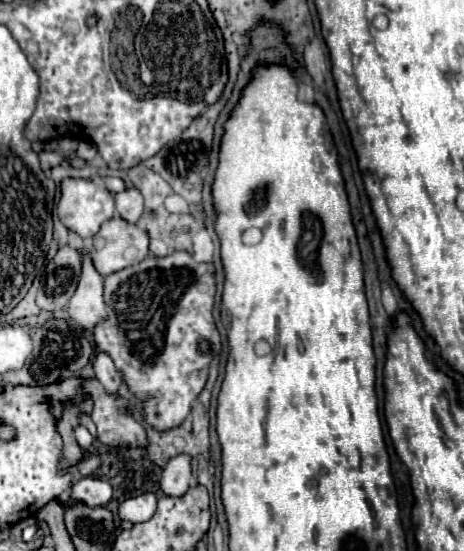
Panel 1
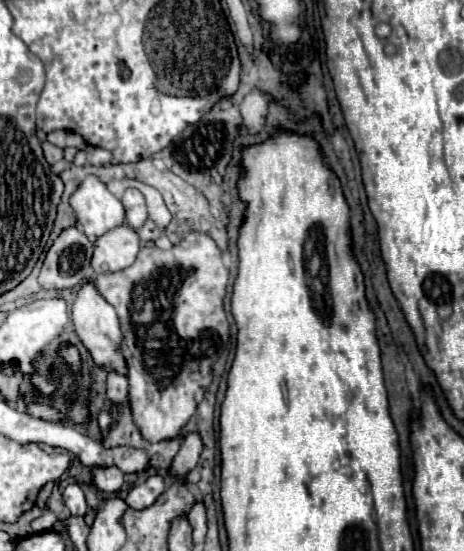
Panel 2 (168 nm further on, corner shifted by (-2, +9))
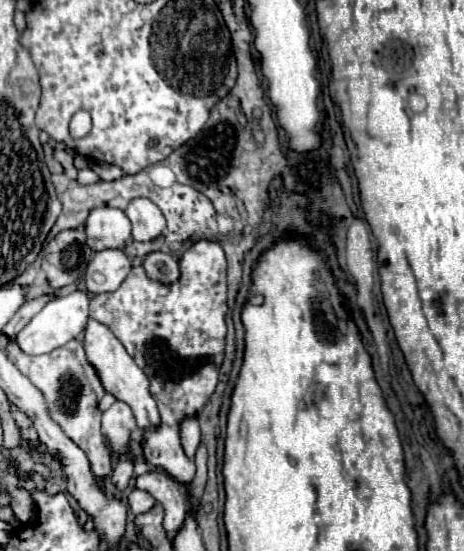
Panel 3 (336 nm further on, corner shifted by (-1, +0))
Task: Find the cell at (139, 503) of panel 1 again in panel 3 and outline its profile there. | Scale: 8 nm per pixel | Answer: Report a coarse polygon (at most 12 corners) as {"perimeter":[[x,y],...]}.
{"perimeter":[[133,489],[129,507],[135,515],[147,513],[153,505],[149,493]]}

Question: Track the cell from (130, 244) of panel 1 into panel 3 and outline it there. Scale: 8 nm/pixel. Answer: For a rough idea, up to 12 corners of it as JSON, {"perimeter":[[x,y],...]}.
{"perimeter":[[123,249],[97,251],[89,293],[115,291],[131,271]]}

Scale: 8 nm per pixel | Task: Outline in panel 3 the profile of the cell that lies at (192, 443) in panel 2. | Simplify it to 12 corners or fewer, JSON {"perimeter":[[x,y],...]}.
{"perimeter":[[181,423],[181,445],[193,461],[201,443],[199,423]]}

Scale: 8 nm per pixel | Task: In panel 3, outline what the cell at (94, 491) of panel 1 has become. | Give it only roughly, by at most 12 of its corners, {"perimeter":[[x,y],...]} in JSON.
{"perimeter":[[121,459],[111,473],[111,483],[119,491],[133,477],[133,463]]}

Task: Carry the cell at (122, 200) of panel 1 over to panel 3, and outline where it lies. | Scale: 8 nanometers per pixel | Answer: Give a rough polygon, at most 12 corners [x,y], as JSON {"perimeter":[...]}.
{"perimeter":[[133,199],[125,215],[135,241],[153,241],[165,217],[149,199]]}

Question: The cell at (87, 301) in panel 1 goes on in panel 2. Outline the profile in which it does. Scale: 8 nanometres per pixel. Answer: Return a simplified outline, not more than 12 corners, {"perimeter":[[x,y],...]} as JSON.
{"perimeter":[[94,282],[80,288],[72,322],[100,370],[126,374],[116,310]]}

